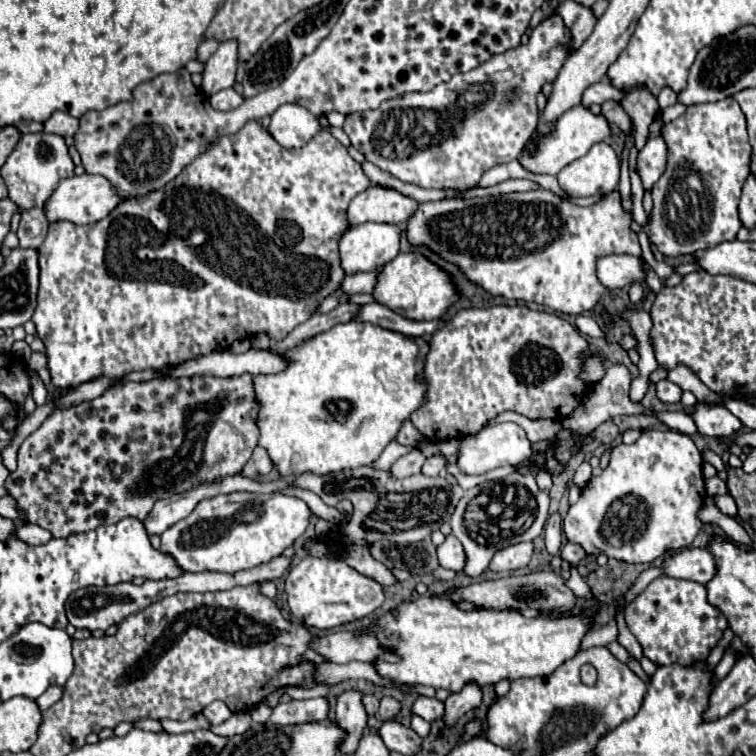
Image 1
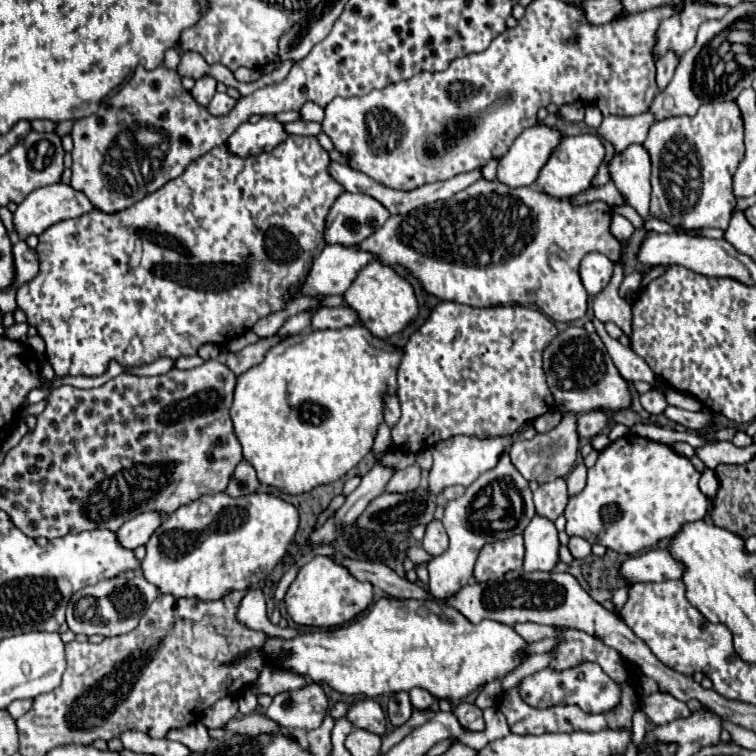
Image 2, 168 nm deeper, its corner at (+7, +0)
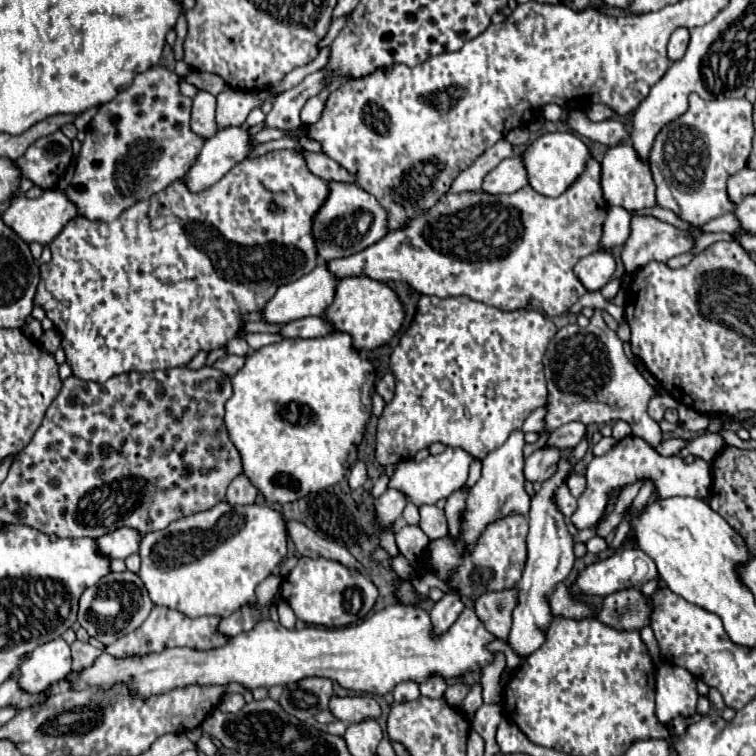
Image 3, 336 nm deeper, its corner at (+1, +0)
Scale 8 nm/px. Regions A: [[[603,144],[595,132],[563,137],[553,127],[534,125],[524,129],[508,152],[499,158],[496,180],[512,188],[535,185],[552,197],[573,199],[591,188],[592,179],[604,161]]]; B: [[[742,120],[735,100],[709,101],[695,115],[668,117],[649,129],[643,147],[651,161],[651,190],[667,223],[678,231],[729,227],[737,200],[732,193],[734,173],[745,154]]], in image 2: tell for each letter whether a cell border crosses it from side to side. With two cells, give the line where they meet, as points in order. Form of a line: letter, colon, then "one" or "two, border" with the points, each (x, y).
A: two, border (563, 137), (539, 169), (534, 184)
B: one

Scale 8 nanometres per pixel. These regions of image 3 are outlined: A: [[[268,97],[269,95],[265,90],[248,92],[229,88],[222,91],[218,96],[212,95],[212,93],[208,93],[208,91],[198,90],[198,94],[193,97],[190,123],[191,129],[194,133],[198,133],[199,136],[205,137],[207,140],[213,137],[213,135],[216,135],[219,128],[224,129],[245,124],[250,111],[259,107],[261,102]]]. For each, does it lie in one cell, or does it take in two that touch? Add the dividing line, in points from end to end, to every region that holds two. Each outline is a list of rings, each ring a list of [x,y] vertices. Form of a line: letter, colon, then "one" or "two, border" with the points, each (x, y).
A: two, border (217, 96), (214, 120), (219, 127)

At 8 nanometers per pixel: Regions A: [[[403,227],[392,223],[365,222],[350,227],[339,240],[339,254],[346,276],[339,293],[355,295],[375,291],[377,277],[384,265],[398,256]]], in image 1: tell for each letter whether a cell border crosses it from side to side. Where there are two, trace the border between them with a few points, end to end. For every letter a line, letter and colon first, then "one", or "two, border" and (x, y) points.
A: two, border (380, 268), (357, 271), (346, 275)

